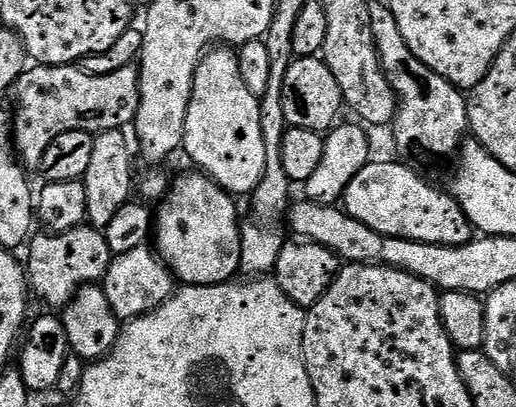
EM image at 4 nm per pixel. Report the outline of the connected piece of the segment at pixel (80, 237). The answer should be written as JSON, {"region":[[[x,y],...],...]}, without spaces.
{"region":[[[87,223],[61,233],[37,232],[27,242],[27,249],[26,280],[31,292],[35,296],[37,293],[46,304],[57,307],[67,305],[72,294],[80,286],[103,282],[114,256],[103,232]]]}

